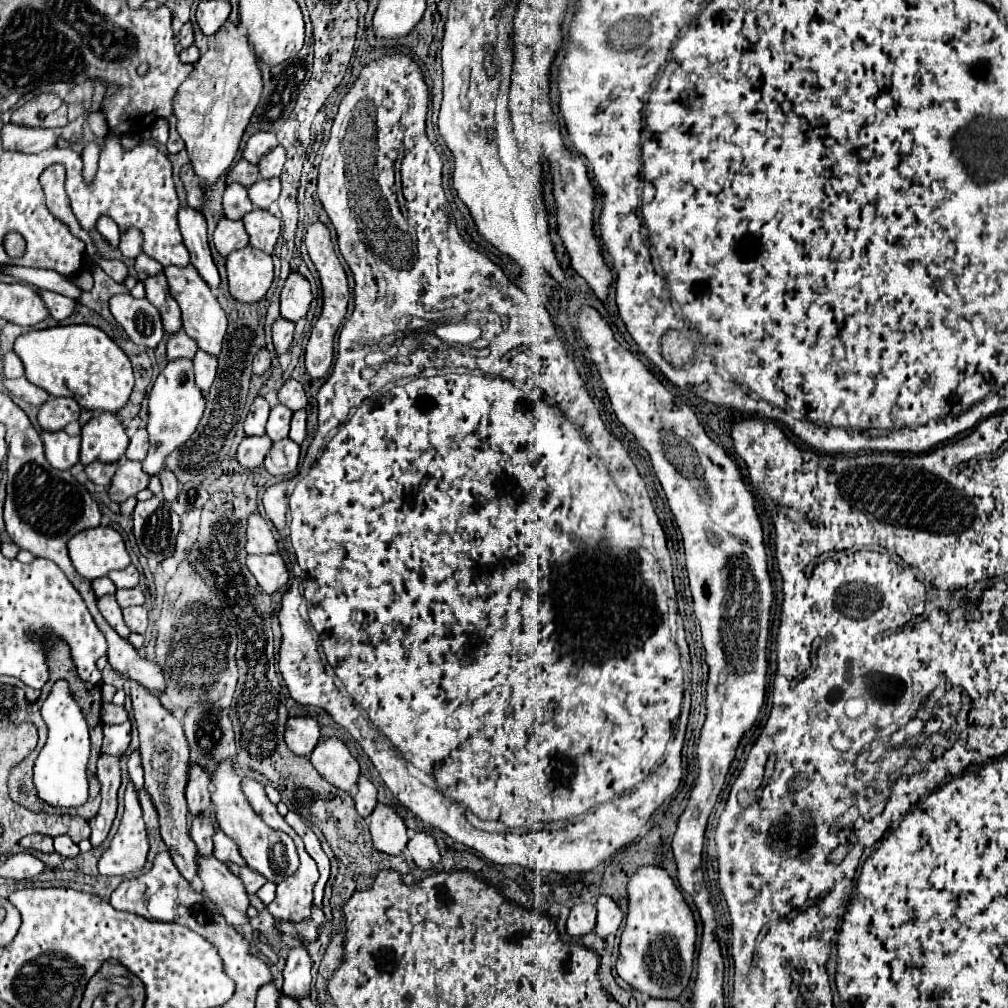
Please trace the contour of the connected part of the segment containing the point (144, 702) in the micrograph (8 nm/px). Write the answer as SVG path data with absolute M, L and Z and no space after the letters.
M131 685L129 697L133 701L133 713L135 713L135 721L139 729L139 739L141 739L139 751L141 751L143 769L145 769L145 789L149 791L159 811L163 843L167 845L169 855L175 867L179 869L179 873L189 883L195 883L197 881L197 859L195 859L197 847L187 833L187 799L185 799L187 771L191 771L191 759L189 759L189 745L183 735L183 725L143 685Z

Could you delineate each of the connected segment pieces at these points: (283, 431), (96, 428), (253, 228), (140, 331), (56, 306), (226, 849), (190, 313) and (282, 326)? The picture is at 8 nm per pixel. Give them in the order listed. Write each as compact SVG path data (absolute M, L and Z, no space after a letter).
M277 405L271 409L269 421L267 421L267 435L271 441L281 441L287 437L291 417L293 417L293 411L287 409L285 405Z
M97 413L81 429L81 463L119 463L127 451L129 437L115 413Z
M253 209L243 217L243 223L249 233L249 245L271 253L281 231L281 221L265 209Z
M129 293L115 295L111 297L111 313L139 347L155 349L165 335L161 317L147 299L135 299Z
M41 289L39 294L45 301L47 309L49 309L49 313L51 313L51 317L57 319L57 321L67 319L67 317L71 315L71 311L74 311L76 301L74 299L45 289Z
M217 831L213 835L213 843L215 843L215 849L213 849L213 855L223 861L223 863L237 863L237 865L245 865L243 857L239 855L237 851L237 845L233 839L229 839L223 831Z
M193 265L187 267L165 267L163 269L167 283L169 283L169 293L171 297L179 303L181 307L181 315L183 315L183 329L185 333L195 339L197 347L201 351L205 351L207 355L217 357L223 345L223 337L225 337L225 329L227 329L227 317L223 313L223 309L219 307L215 295L211 293L211 289L207 287L207 283L201 279L201 275L197 273L197 269Z
M277 319L273 323L273 345L277 349L277 355L285 353L293 341L293 331L295 331L295 323L287 321L287 319Z

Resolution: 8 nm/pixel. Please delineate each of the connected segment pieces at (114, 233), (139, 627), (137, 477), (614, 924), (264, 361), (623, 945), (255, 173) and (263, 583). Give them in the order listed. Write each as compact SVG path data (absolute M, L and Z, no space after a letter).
M101 217L101 219L97 221L97 231L101 233L101 237L103 237L113 249L117 249L121 235L119 235L119 227L115 225L115 221L111 221L109 217Z
M127 607L123 609L123 617L127 627L133 633L145 633L147 629L147 609L145 607Z
M123 459L119 463L119 469L111 481L109 497L117 503L123 503L127 497L137 495L141 489L149 485L149 475L143 471L141 463L135 463L131 459Z
M601 895L599 901L597 901L597 925L595 925L595 933L599 937L613 935L613 933L617 933L621 921L623 921L623 911L619 909L619 905L611 897Z
M263 349L253 359L253 375L257 375L257 377L265 375L269 371L269 367L271 367L271 353L267 349Z
M657 865L639 867L627 885L629 913L621 933L617 973L649 997L679 999L691 981L695 955L695 919L677 883L667 869Z
M239 159L237 165L227 175L227 185L229 183L241 183L243 187L251 187L257 179L259 179L259 167L247 163L245 159Z
M249 555L247 567L267 595L275 595L289 581L289 571L281 555Z

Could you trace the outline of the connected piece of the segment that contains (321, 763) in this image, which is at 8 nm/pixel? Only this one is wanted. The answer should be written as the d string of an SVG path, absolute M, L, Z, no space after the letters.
M325 737L309 755L313 767L341 791L353 791L359 777L359 763L337 737Z

